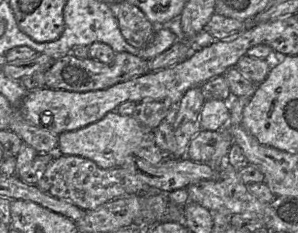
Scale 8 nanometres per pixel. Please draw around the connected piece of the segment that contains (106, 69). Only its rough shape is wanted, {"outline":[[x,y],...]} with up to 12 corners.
{"outline":[[127,52],[111,63],[58,58],[46,87],[71,92],[107,89],[149,73],[148,60]]}

